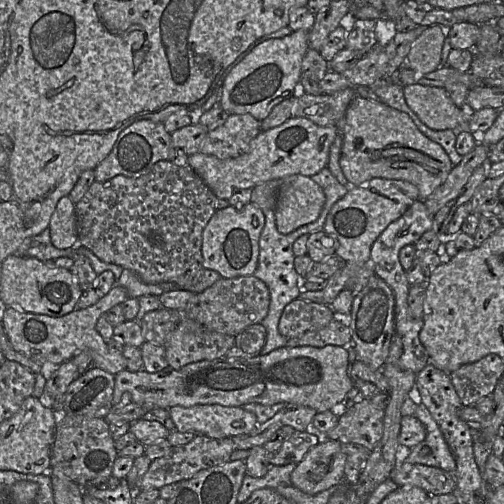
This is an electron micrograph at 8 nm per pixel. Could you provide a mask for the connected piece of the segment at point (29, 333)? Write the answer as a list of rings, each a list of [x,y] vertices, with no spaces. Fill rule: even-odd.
[[[115,284],[111,290],[92,306],[75,309],[72,312],[52,317],[44,314],[27,313],[7,307],[2,317],[2,325],[14,350],[42,365],[40,373],[46,381],[62,363],[72,360],[81,351],[88,350],[95,366],[112,375],[126,369],[126,359],[122,353],[111,350],[96,329],[96,323],[102,314],[112,307],[124,303],[129,298],[125,288]]]

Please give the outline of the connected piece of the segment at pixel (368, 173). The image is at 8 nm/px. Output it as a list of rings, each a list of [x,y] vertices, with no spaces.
[[[356,96],[344,114],[340,167],[354,186],[361,186],[373,178],[405,180],[418,188],[418,200],[425,200],[454,166],[442,146],[426,137],[406,113]]]

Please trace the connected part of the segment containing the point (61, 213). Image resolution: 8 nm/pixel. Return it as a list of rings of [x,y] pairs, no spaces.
[[[68,196],[58,201],[48,228],[51,242],[56,248],[67,249],[78,244],[75,204]]]

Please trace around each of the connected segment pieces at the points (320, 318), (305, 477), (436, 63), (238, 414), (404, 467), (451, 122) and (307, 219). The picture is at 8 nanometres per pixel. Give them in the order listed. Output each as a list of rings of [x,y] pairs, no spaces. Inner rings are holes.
[[[297,298],[283,309],[278,331],[289,340],[308,331],[318,330],[335,318],[336,314],[330,306]]]
[[[322,438],[296,465],[291,483],[303,493],[315,495],[338,485],[348,472],[341,443]]]
[[[430,25],[414,40],[405,64],[420,73],[430,73],[440,67],[442,48],[449,28],[443,25]]]
[[[173,406],[168,411],[177,431],[192,431],[214,439],[249,434],[258,425],[256,415],[241,406]]]
[[[408,462],[395,465],[389,478],[398,487],[418,487],[426,491],[430,496],[453,493],[456,488],[453,474],[439,468]]]
[[[412,84],[403,87],[407,105],[433,130],[467,131],[468,109],[456,106],[441,87]]]
[[[299,174],[276,180],[279,180],[279,189],[274,215],[278,232],[287,235],[317,220],[326,197],[315,181]]]

